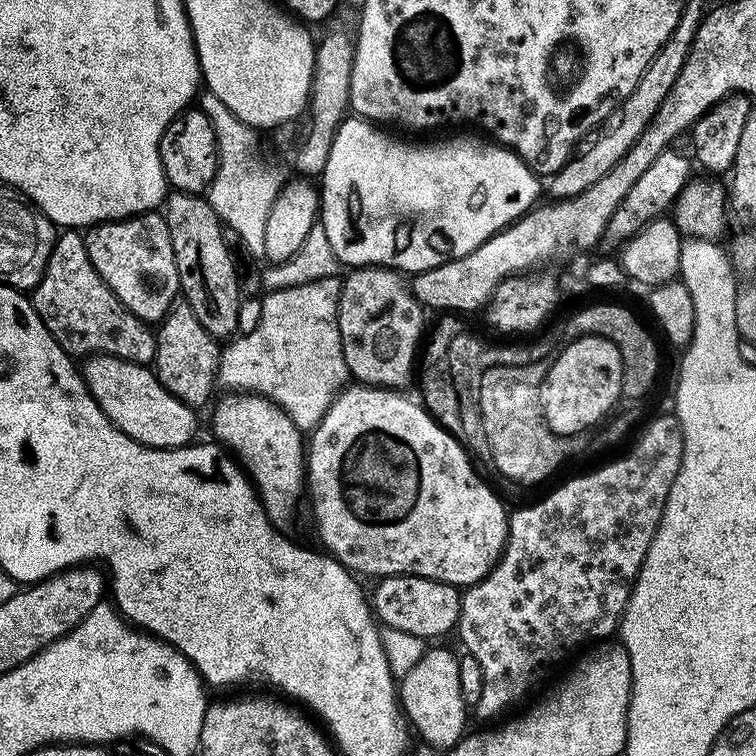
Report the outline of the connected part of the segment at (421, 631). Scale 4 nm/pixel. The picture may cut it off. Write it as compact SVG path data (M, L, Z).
M381 576L375 581L376 589L370 592L370 607L375 619L383 627L403 630L405 634L414 634L426 642L432 642L434 638L446 635L455 629L457 620L461 614L461 591L452 584L438 582L434 578L422 578L421 576Z

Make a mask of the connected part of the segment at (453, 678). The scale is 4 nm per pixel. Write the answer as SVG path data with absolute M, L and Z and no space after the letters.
M429 647L418 662L407 665L404 681L398 684L401 709L410 725L432 748L453 748L466 735L470 720L469 705L462 698L462 685L458 683L460 656L448 648Z

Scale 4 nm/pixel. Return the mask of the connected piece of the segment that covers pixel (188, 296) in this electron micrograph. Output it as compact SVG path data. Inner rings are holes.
M169 191L162 205L162 215L174 246L183 303L194 310L194 318L206 326L209 334L217 338L231 337L238 326L242 293L240 280L236 277L236 264L232 261L233 249L224 240L224 224L207 198L195 192Z

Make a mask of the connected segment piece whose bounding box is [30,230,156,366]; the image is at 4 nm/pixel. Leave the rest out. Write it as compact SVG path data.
M64 230L57 235L46 270L31 289L30 299L38 318L42 318L42 326L50 330L54 342L73 358L99 354L117 356L145 366L156 359L155 331L126 310L126 306L118 302L114 290L102 282L98 270L94 270L90 262L90 254L86 254L84 238L79 231Z

